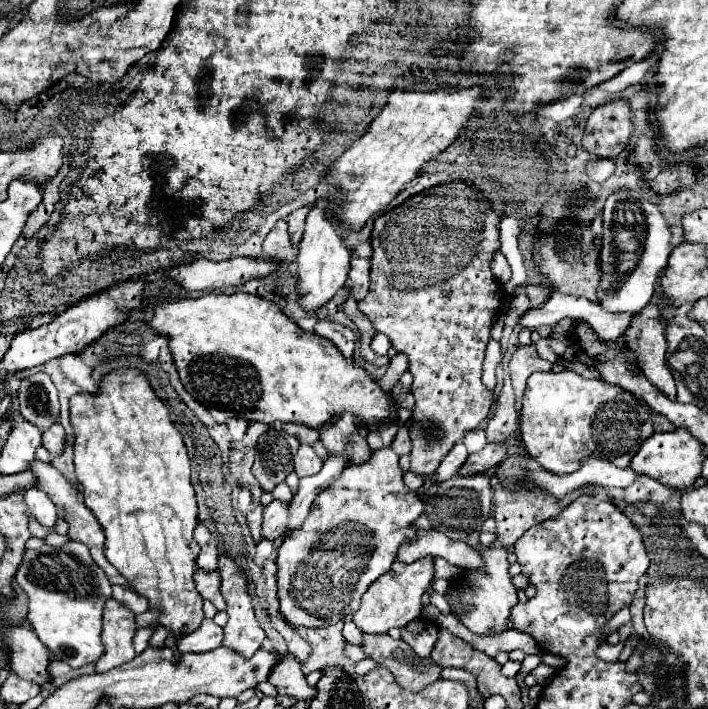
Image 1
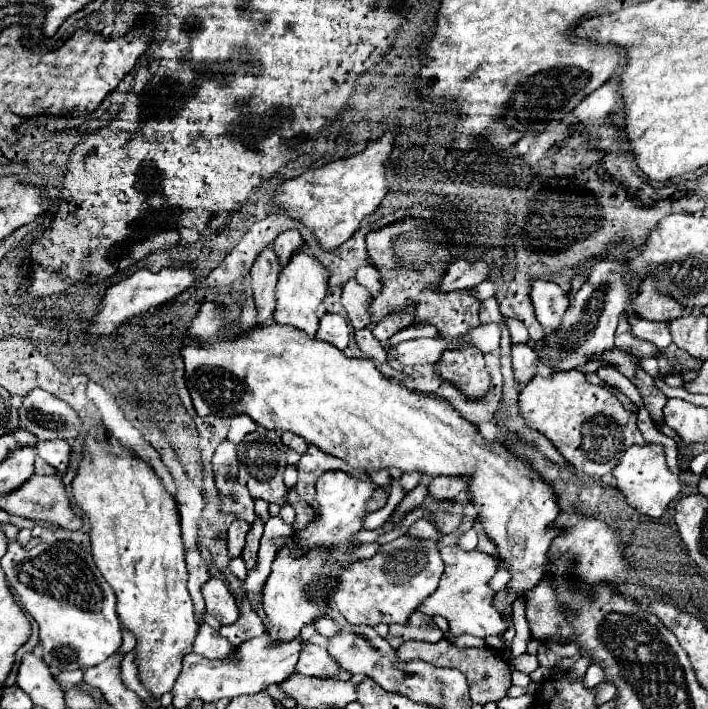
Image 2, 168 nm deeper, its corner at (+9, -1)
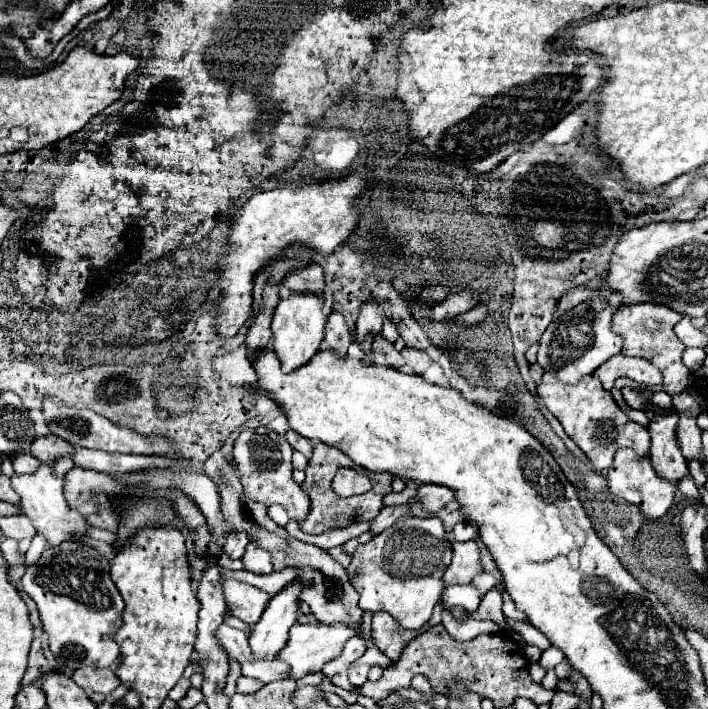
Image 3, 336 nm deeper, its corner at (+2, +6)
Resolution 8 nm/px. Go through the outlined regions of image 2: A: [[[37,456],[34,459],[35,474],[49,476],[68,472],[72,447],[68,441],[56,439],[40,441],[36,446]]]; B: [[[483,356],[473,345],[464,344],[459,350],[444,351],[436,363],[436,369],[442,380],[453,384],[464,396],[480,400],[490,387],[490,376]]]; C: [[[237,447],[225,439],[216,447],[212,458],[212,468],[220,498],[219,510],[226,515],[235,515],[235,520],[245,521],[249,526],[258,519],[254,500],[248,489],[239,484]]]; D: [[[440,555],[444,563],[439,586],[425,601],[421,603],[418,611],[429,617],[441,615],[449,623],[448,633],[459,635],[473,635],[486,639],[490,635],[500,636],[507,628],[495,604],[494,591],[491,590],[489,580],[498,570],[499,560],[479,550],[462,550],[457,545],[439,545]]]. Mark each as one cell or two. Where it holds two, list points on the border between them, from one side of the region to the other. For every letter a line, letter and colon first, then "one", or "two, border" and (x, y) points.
A: two, border (38, 453), (48, 462), (58, 473)
B: one
C: one
D: one

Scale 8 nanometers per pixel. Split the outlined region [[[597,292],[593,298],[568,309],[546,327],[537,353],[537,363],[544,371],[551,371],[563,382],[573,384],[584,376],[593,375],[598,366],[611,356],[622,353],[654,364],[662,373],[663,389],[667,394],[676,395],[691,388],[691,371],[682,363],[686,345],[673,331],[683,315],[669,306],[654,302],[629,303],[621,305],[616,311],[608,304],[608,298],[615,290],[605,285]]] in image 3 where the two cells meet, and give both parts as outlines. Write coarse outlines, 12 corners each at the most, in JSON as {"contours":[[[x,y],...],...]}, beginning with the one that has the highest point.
{"contours":[[[615,290],[553,319],[537,363],[568,384],[621,353]],[[654,302],[621,305],[613,329],[625,356],[662,373],[663,389],[691,388],[674,334],[683,315]]]}

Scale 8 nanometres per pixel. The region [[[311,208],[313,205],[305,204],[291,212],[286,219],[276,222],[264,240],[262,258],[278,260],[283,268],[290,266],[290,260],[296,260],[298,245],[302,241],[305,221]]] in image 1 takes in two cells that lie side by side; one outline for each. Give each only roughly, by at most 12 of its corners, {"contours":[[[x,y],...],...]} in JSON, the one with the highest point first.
{"contours":[[[305,204],[286,217],[291,244],[302,241],[313,205]],[[280,219],[264,240],[262,258],[283,268],[296,260],[287,220]]]}

